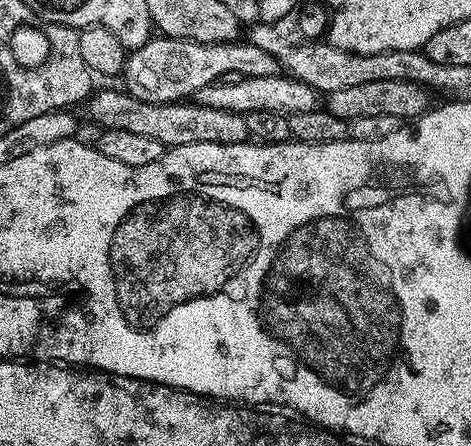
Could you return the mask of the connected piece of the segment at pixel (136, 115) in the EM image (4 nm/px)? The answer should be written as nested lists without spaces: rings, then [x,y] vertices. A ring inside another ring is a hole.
[[[126,89],[99,90],[86,99],[87,114],[103,130],[134,132],[161,140],[165,148],[181,144],[241,144],[248,141],[245,117],[217,108],[200,106],[193,100],[182,102],[146,102],[137,100]]]

